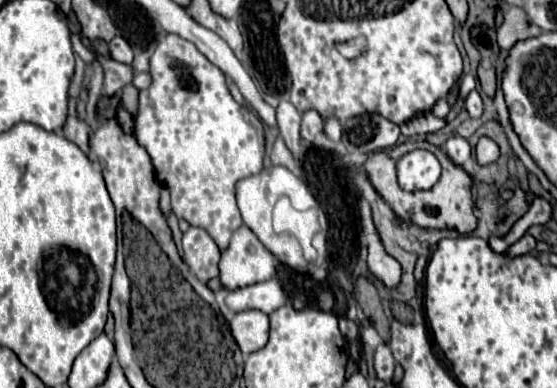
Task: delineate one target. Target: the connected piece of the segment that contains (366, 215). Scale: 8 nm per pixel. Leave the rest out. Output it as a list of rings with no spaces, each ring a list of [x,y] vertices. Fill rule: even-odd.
[[[359,194],[359,216],[361,216],[361,228],[363,228],[363,236],[365,236],[365,242],[367,242],[367,250],[369,250],[369,256],[367,256],[367,266],[369,266],[369,272],[383,282],[383,286],[387,288],[397,288],[401,284],[401,264],[385,252],[383,244],[381,244],[381,238],[379,238],[379,232],[373,224],[373,218],[371,218],[371,208],[369,208],[369,202]]]

